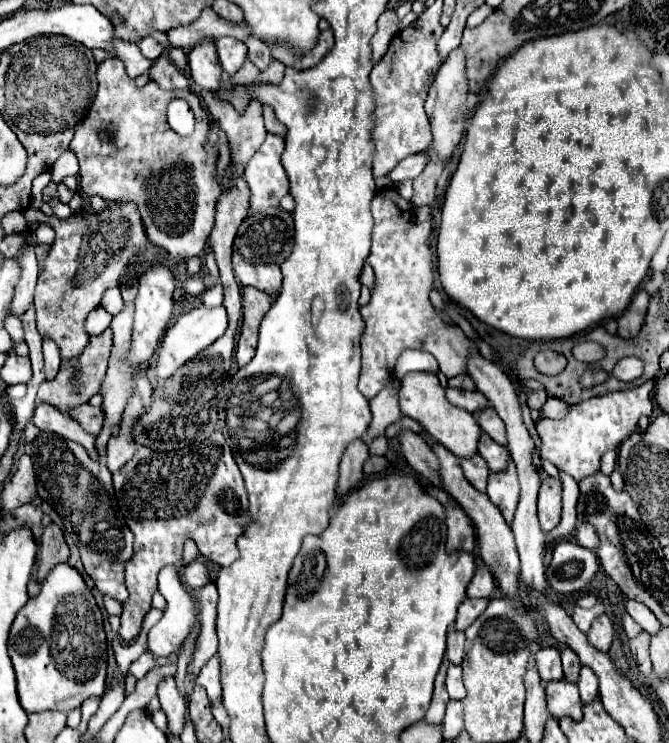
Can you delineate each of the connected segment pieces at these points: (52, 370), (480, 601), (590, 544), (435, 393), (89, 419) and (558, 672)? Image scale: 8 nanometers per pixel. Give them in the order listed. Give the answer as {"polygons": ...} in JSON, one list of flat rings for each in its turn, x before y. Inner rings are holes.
{"polygons":[[[43,336,43,356,45,356,45,374,47,374,47,380,53,380,55,374,57,374,57,370,59,370,61,358,59,358,57,344,53,340,49,340,49,336]],[[465,598,465,602,461,602,461,606,457,610,455,628,457,630,465,630,485,608,487,608,487,600,485,598]],[[579,524,577,526,577,532,575,532,575,538,577,538,577,544,581,544,581,546,585,546,589,550,595,550,597,548,597,542,599,542,597,532,589,524]],[[431,372,407,374,401,382,399,402,401,402,401,412,405,416,417,420,437,444,451,450,457,458,471,458,473,454,477,454,477,442,483,432,481,426,477,424,477,420,471,412,449,404,449,400,445,398,445,388,439,384,435,374,431,374]],[[83,404,83,406,77,406,69,412,69,416,77,422,81,422,85,426,85,432,89,434,97,434,103,426,103,412,101,408,93,408,89,404]],[[539,648,535,652,535,668,539,672,541,682,553,682,563,678,561,658,557,648]]]}

